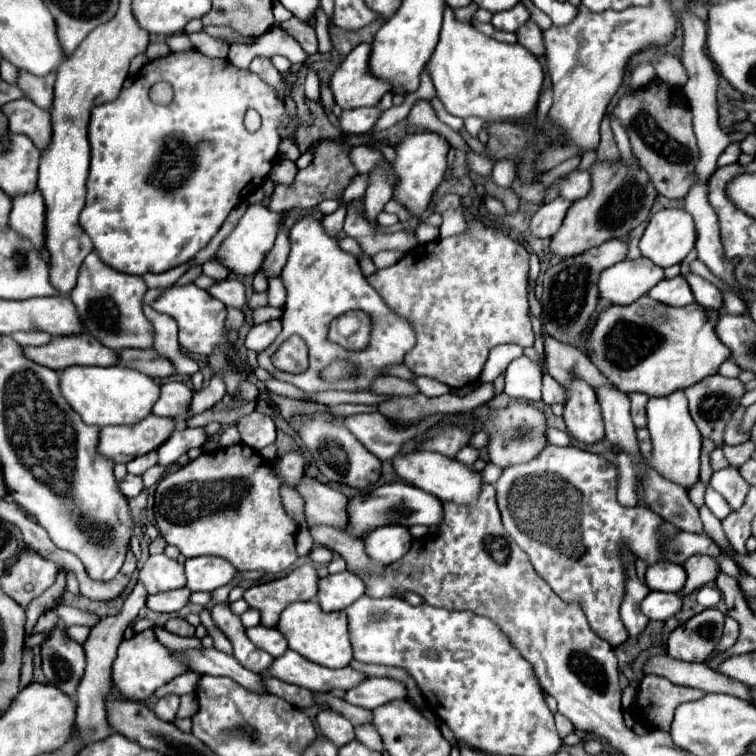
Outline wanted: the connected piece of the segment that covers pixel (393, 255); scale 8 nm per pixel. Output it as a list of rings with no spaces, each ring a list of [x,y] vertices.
[[[380,251],[372,257],[372,261],[378,269],[384,269],[384,267],[394,265],[396,261],[400,261],[400,257],[404,257],[404,251]]]

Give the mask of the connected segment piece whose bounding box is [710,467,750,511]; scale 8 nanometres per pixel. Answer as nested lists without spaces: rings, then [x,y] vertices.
[[[728,467],[722,471],[714,471],[710,485],[726,499],[726,503],[730,505],[732,511],[740,509],[740,505],[744,503],[746,495],[748,495],[748,483],[740,477],[736,467]]]

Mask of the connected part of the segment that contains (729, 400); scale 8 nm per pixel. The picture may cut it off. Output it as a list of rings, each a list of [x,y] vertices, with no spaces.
[[[710,375],[696,385],[684,389],[688,397],[688,409],[698,425],[700,433],[722,447],[722,433],[732,411],[738,409],[740,397],[744,395],[744,385],[738,379],[728,379],[722,375]]]

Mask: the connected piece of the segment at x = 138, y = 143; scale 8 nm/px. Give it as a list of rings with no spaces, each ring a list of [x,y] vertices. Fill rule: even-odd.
[[[184,51],[184,53],[170,53],[166,57],[148,61],[142,67],[140,77],[128,89],[124,89],[118,95],[118,99],[114,99],[112,103],[102,103],[102,105],[92,109],[92,117],[90,117],[90,125],[88,125],[88,139],[90,139],[90,147],[92,147],[92,161],[90,161],[90,175],[88,175],[88,183],[86,183],[88,197],[86,197],[86,207],[84,207],[82,215],[80,215],[80,225],[90,235],[92,243],[94,243],[94,249],[98,251],[100,259],[106,265],[110,265],[112,269],[122,271],[122,273],[130,273],[130,275],[162,273],[162,271],[168,271],[168,269],[178,267],[178,265],[186,263],[188,259],[192,259],[218,233],[218,229],[222,227],[222,223],[228,217],[228,213],[238,203],[242,203],[248,195],[252,195],[256,189],[260,189],[260,185],[268,177],[272,165],[278,159],[278,145],[280,145],[278,121],[282,121],[282,123],[286,121],[286,107],[280,105],[280,101],[276,99],[274,89],[268,87],[258,75],[254,75],[254,73],[250,73],[246,69],[236,69],[226,59],[210,59],[210,57],[204,57],[198,51]],[[158,81],[168,81],[174,87],[174,101],[168,107],[164,107],[164,105],[158,107],[148,97],[148,89],[154,83],[158,83]],[[246,109],[256,109],[262,115],[262,127],[256,133],[248,133],[244,129],[242,119],[244,119]]]

